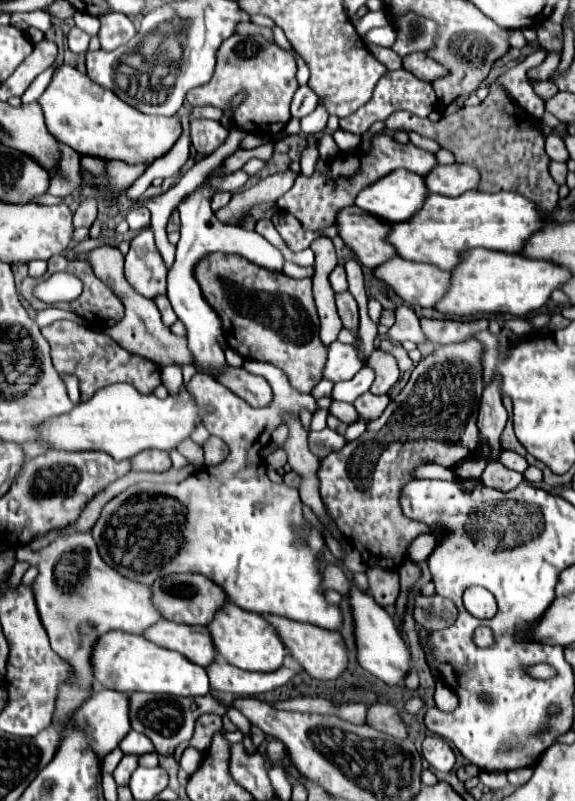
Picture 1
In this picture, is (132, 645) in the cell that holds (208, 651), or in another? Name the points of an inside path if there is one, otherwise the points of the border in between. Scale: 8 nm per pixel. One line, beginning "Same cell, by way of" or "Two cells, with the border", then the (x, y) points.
Two cells, with the border (142, 635), (146, 637), (146, 640), (156, 643), (162, 648), (182, 653), (182, 656), (193, 661), (194, 664), (205, 667)

